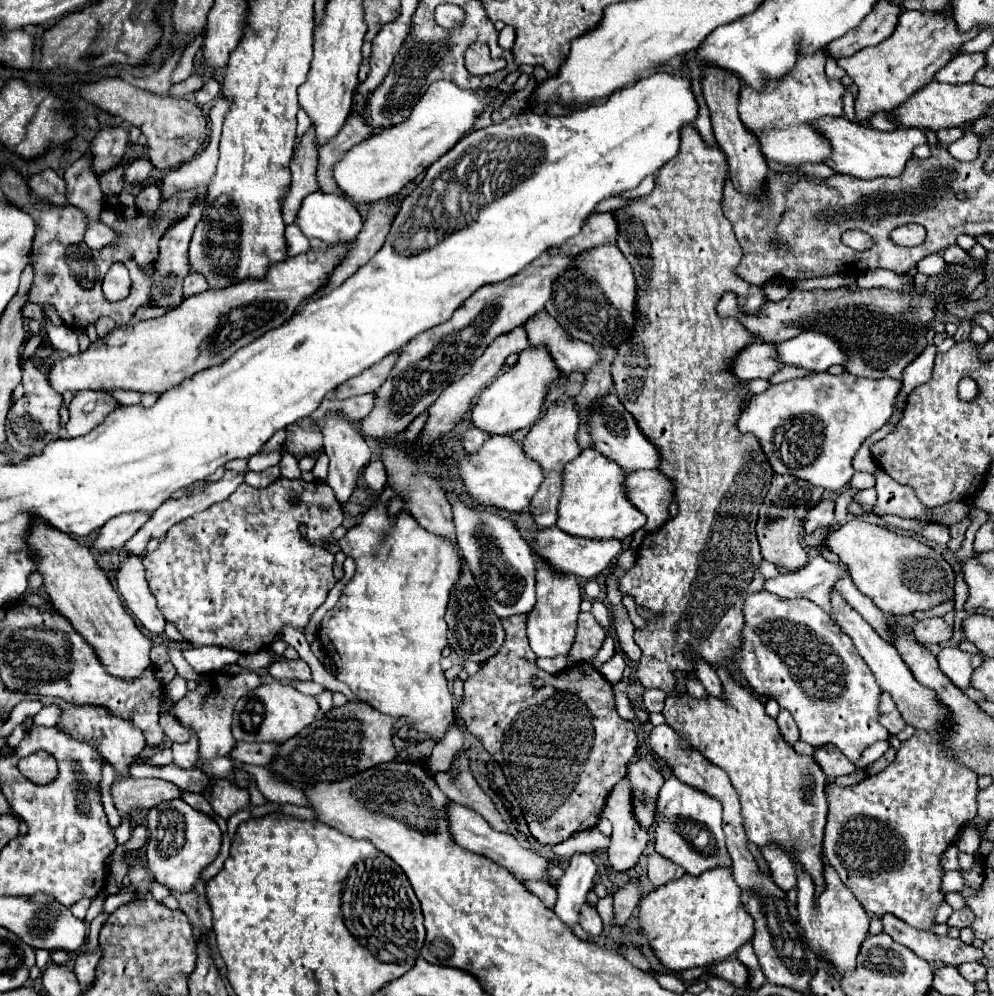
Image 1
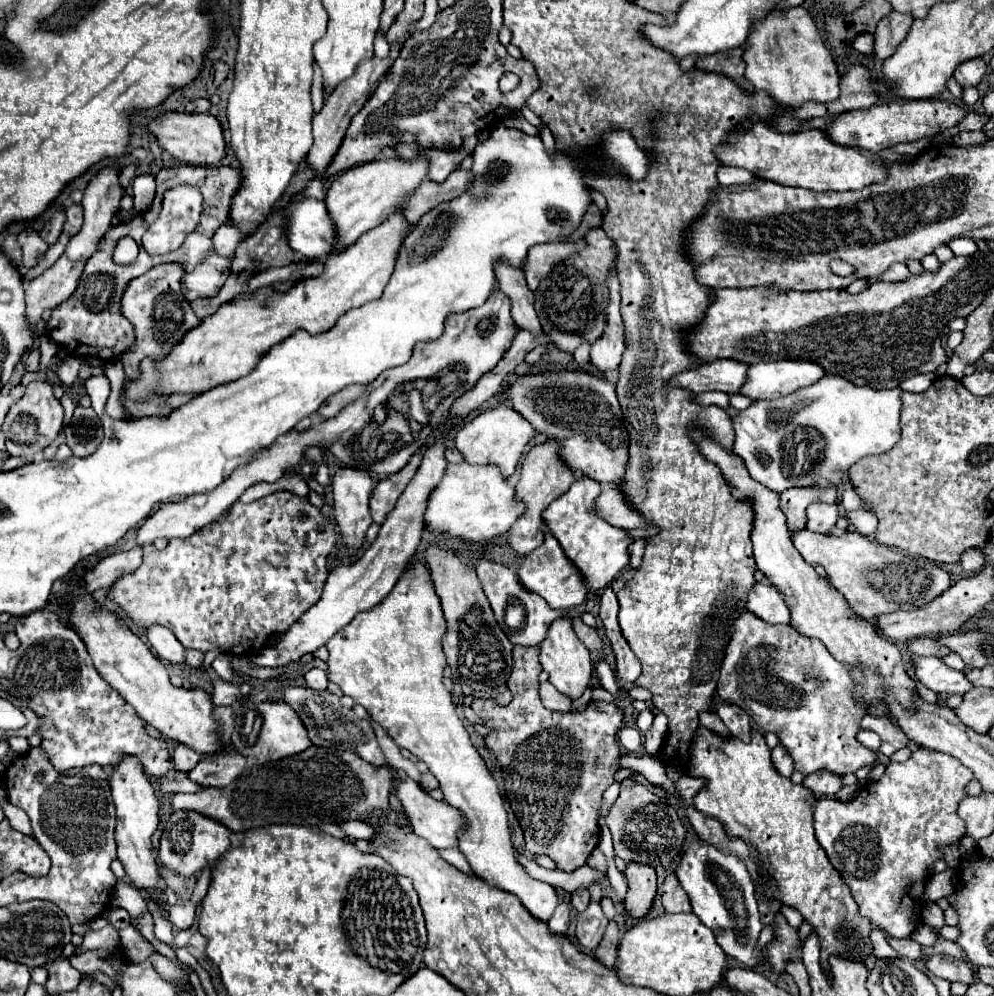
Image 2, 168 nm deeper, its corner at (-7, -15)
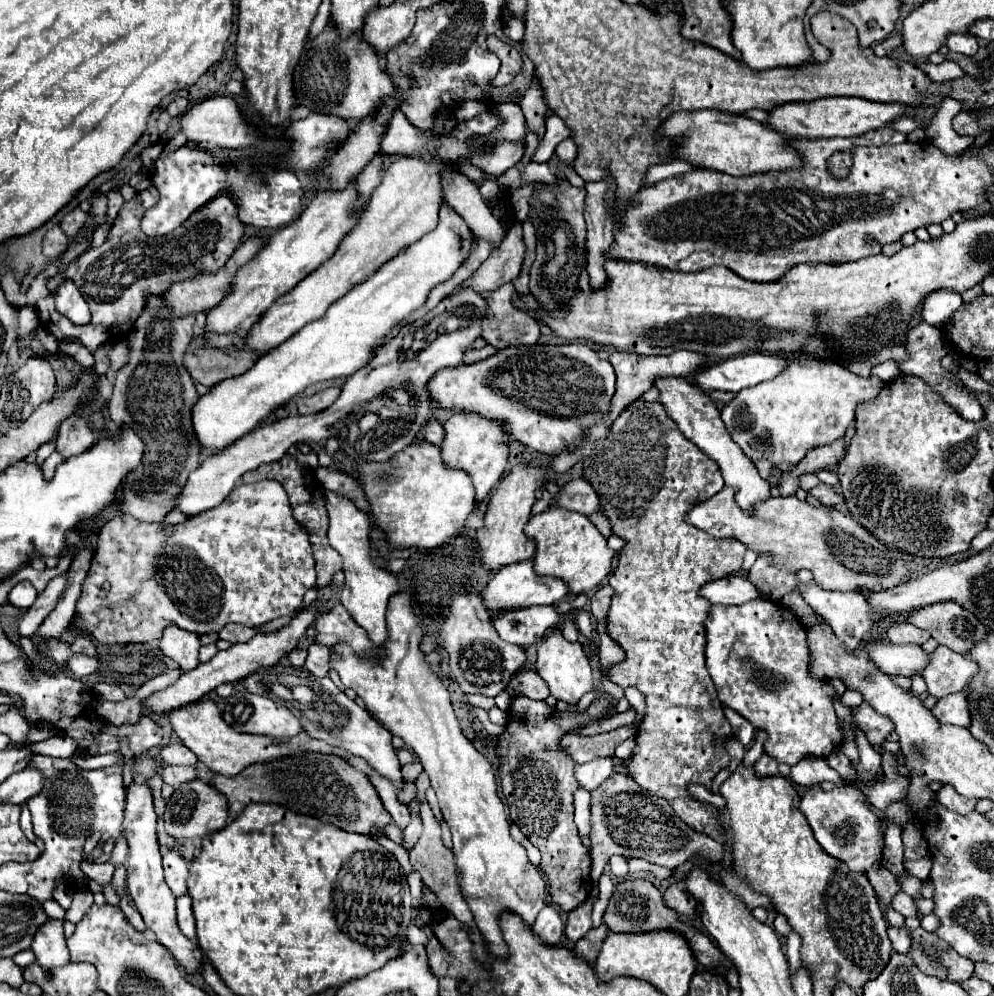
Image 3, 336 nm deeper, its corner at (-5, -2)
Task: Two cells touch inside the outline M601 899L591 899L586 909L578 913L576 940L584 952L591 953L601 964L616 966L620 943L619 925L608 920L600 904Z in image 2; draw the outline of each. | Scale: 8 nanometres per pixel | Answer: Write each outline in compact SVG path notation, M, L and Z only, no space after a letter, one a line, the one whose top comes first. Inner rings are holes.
M591 899L586 909L578 913L576 940L584 952L592 953L602 942L609 920L605 917L600 904L601 899Z
M609 920L606 927L602 942L599 947L592 951L592 956L595 956L601 964L612 968L616 966L618 947L620 943L619 925L613 920Z

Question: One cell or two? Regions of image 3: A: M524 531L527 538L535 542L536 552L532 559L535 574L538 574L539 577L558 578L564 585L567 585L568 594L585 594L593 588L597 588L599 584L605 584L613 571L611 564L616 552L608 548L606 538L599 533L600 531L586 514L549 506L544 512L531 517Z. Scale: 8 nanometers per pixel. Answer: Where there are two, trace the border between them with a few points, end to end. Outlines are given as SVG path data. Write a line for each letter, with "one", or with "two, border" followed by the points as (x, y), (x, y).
A: one

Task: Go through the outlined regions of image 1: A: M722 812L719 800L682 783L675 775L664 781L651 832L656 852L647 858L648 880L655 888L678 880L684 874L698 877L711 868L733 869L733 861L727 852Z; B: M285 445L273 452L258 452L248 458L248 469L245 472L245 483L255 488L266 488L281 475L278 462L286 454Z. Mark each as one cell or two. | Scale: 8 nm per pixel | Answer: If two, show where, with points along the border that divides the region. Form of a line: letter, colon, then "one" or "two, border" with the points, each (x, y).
A: two, border (655, 852), (677, 863), (686, 873)
B: two, border (277, 465), (271, 465), (260, 471), (247, 471)

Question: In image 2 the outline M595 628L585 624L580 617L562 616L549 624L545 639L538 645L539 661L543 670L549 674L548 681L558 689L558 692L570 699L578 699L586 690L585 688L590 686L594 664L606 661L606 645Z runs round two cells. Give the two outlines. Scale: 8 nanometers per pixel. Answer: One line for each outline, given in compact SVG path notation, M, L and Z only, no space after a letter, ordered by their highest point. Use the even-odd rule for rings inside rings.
M562 616L555 619L549 624L547 635L538 646L540 647L539 661L543 670L549 674L548 681L558 689L558 692L570 699L581 697L585 688L592 682L594 663L591 662L589 650L575 631L574 618Z
M580 617L574 618L574 628L579 636L579 639L582 639L583 644L589 650L590 659L592 663L599 663L600 661L606 661L605 659L605 643L603 643L603 639L599 637L599 633L597 633L596 627L591 627Z

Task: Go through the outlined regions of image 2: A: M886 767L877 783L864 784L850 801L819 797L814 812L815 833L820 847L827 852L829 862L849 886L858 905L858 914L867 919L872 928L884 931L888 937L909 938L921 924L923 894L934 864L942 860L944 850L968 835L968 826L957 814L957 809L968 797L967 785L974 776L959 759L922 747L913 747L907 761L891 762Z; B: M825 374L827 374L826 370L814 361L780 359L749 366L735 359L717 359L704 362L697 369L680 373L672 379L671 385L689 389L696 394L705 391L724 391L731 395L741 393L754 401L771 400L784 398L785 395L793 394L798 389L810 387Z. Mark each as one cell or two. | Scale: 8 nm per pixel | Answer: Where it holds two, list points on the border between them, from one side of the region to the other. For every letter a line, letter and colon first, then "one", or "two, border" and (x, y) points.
A: one
B: two, border (749, 366), (746, 380), (740, 388), (740, 392)

